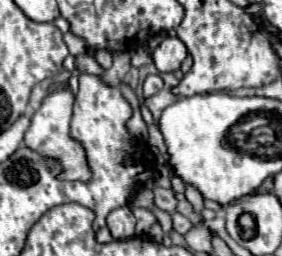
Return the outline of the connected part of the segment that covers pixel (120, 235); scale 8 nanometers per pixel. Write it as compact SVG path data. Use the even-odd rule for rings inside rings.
M128 205L114 209L108 219L108 229L114 239L130 239L134 237L134 227L136 227L136 217Z

